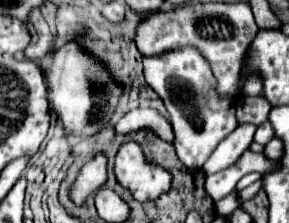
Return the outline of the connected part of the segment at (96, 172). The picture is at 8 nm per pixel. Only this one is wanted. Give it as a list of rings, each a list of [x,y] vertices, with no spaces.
[[[97,155],[93,161],[89,161],[79,177],[77,177],[77,183],[71,191],[71,197],[75,199],[75,203],[81,203],[85,197],[89,197],[91,193],[95,193],[105,181],[107,181],[107,159],[103,155]]]

